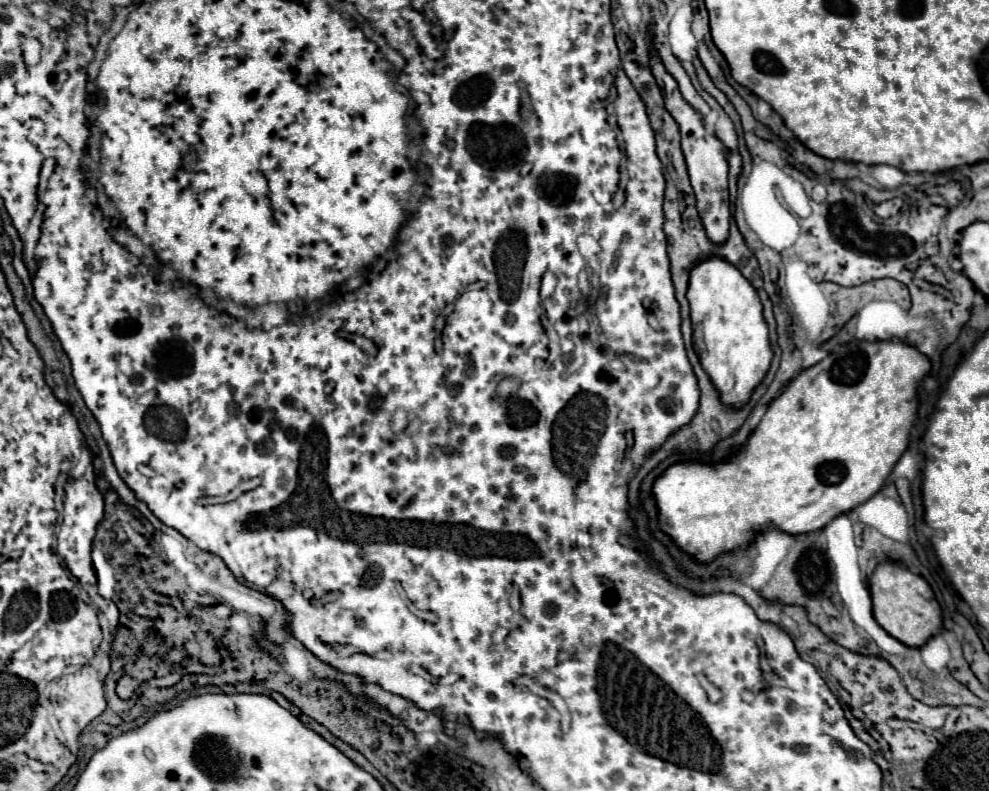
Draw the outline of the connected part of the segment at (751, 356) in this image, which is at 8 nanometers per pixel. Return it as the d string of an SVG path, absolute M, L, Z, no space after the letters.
M711 257L703 263L699 263L691 271L689 279L689 291L687 299L691 305L691 323L693 323L693 347L697 349L699 361L705 369L705 373L711 377L711 383L715 389L719 389L719 399L729 409L741 409L749 399L753 389L763 381L769 363L771 363L771 347L769 347L769 329L763 319L763 305L757 297L757 291L753 285L727 261L719 257Z

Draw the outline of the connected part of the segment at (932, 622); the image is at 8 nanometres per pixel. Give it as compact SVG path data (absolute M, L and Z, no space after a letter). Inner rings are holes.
M883 561L875 567L869 579L875 621L897 641L909 647L921 647L931 635L941 629L941 607L933 597L929 583L921 575L913 575L907 567L893 561Z

